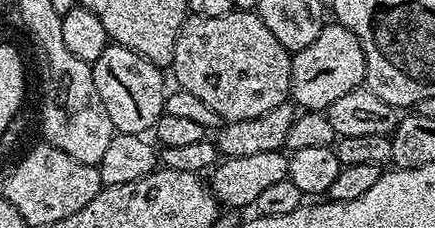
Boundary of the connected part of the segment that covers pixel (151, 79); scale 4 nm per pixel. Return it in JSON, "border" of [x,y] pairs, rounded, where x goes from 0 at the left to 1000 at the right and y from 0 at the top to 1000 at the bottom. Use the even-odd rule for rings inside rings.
{"border":[[[251,189],[223,259],[207,272],[209,342],[223,417],[255,526],[257,570],[276,583],[336,588],[379,491],[379,386],[368,289],[297,224],[297,206]]]}

